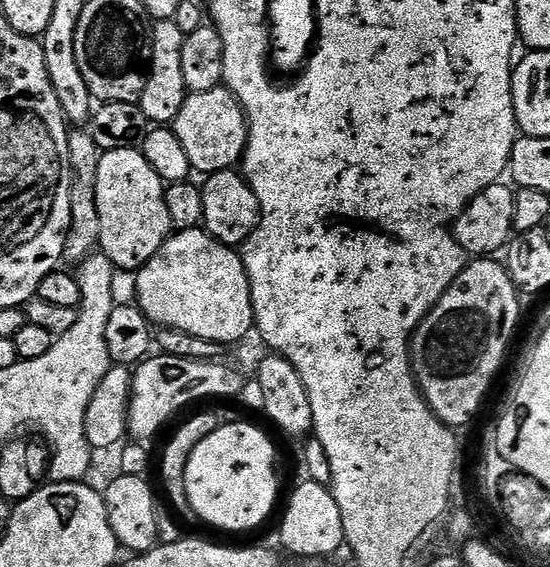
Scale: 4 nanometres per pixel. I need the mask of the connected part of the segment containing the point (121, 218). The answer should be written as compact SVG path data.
M113 149L99 156L97 165L97 217L101 217L98 250L120 272L138 272L172 234L169 209L165 205L167 192L163 178L145 161L142 150Z

